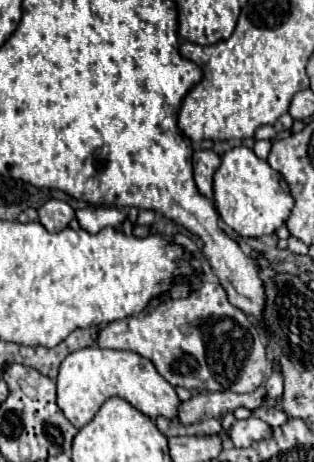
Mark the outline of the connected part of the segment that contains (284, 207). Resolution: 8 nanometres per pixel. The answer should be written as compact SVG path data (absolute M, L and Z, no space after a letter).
M234 147L224 153L222 165L214 173L212 189L220 219L240 237L264 237L276 233L276 229L286 223L294 205L284 179L248 147Z

